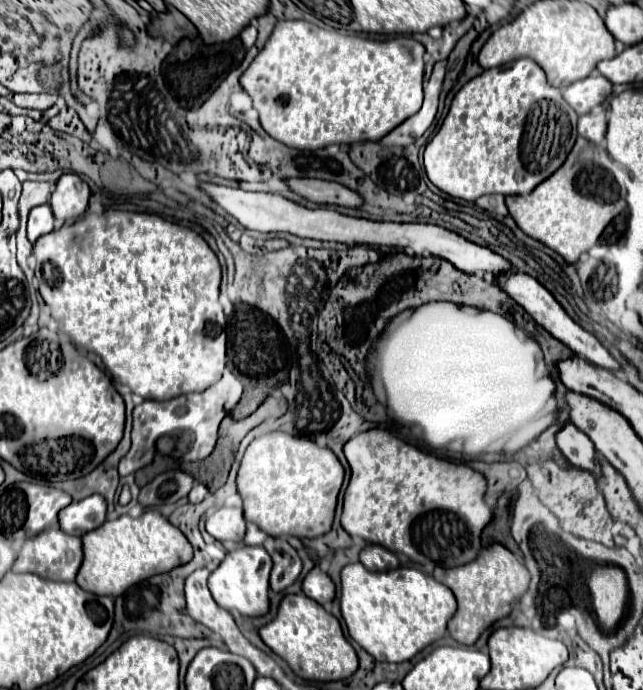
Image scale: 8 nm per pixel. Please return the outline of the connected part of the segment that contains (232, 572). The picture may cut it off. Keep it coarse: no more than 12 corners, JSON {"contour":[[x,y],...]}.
{"contour":[[263,546],[227,552],[209,576],[219,606],[269,610],[271,556]]}

